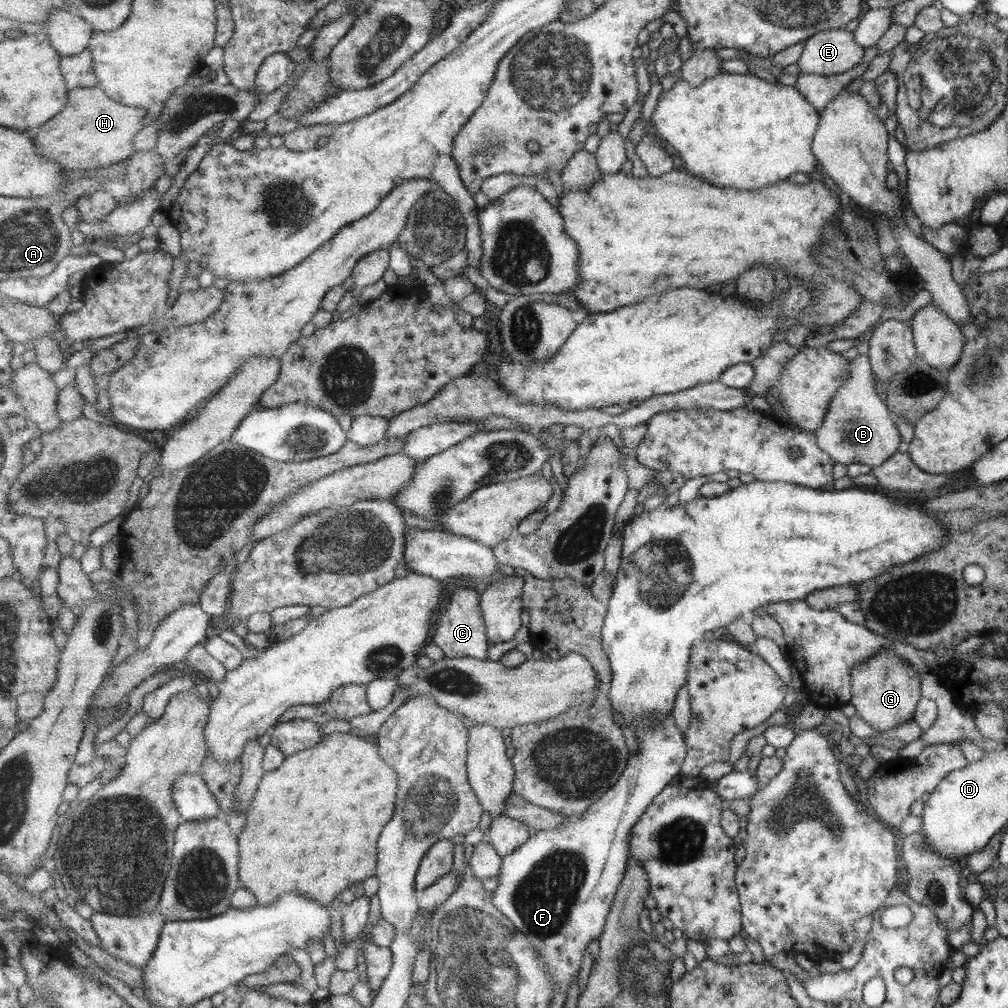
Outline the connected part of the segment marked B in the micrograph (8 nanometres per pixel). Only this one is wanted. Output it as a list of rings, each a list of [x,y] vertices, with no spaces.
[[[857,354],[848,361],[848,378],[827,404],[822,425],[812,433],[817,446],[834,462],[865,466],[879,466],[896,450],[900,436],[888,408],[880,402],[875,390],[875,379],[868,363],[868,356]]]

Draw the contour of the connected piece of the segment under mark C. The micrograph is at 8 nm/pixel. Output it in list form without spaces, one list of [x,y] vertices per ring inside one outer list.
[[[463,585],[455,593],[451,593],[438,617],[433,643],[440,647],[449,658],[473,657],[487,660],[489,658],[488,627],[485,624],[484,611],[481,604],[481,587]]]

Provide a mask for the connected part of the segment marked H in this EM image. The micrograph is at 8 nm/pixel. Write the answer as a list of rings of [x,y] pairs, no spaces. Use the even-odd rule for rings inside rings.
[[[100,86],[75,88],[68,92],[68,105],[43,126],[32,129],[37,150],[65,170],[91,170],[129,160],[135,153],[134,138],[145,128],[148,110],[127,106],[111,98]]]

